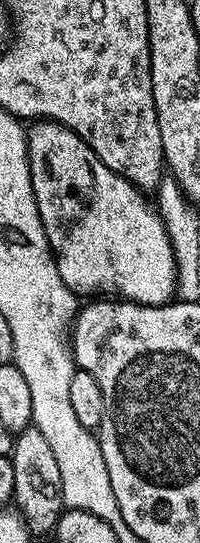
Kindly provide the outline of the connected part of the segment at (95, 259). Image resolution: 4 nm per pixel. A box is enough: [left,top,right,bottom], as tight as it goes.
[26,119,177,305]

